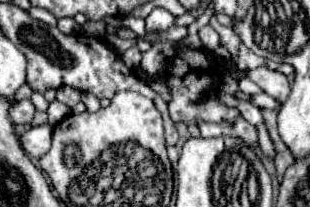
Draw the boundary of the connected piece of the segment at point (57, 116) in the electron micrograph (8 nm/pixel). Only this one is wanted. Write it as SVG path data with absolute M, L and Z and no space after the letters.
M53 100L53 102L49 104L49 108L47 108L51 126L55 126L57 122L61 122L69 112L71 112L71 108L69 108L67 104L63 104L63 102L59 102L59 100Z

